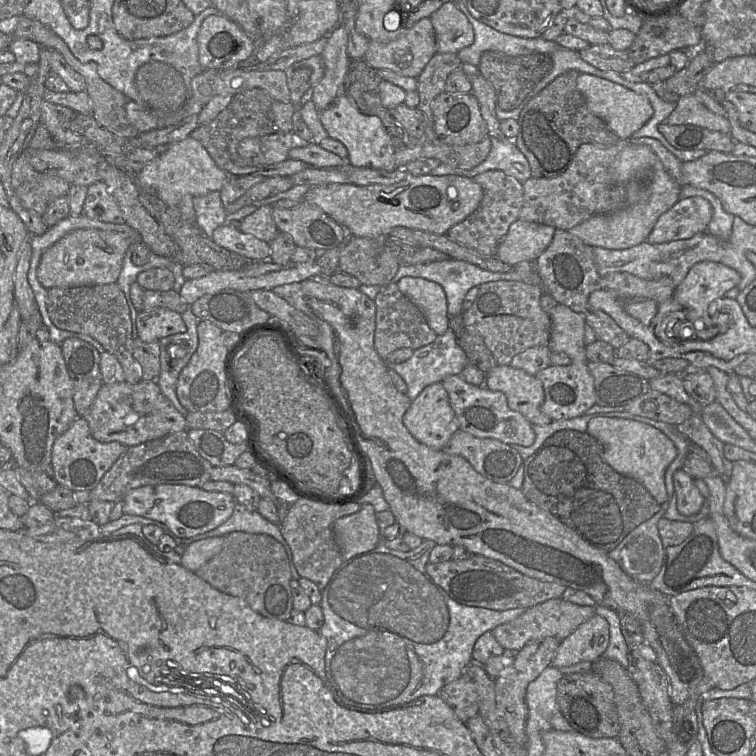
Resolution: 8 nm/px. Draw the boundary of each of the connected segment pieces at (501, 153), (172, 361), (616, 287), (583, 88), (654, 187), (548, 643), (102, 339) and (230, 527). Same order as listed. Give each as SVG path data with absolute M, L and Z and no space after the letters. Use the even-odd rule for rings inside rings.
M490 137L490 139L491 150L489 155L473 169L462 170L441 163L430 174L433 176L459 175L474 178L478 174L489 170L501 170L521 183L532 177L529 162L513 140L505 137L499 139Z
M189 306L182 313L187 331L166 336L160 342L160 373L156 382L165 397L185 417L188 410L182 406L176 395L176 385L181 370L187 365L198 347L197 326L199 319Z
M614 272L600 278L600 288L616 291L624 300L624 309L643 325L649 326L657 313L658 304L673 297L676 285L669 276L644 280L627 272Z
M580 73L577 88L583 95L589 111L602 119L619 139L630 139L632 134L653 116L653 107L646 97L607 79Z
M627 144L611 163L609 174L614 186L645 181L644 185L640 185L638 201L606 214L594 215L568 232L588 246L607 249L630 248L647 240L657 219L680 199L682 186L669 175L658 156L646 145Z
M547 637L526 644L521 650L515 653L512 665L494 679L496 705L502 713L502 717L507 724L513 740L522 746L526 746L527 742L526 721L528 707L525 700L527 686L545 668L551 665L559 644L560 641L553 637Z
M117 283L50 288L46 308L57 328L89 335L101 343L105 351L114 355L122 366L126 382L137 383L142 380L140 365L133 357L130 310Z
M238 503L235 504L232 515L224 523L208 532L181 539L182 543L176 543L174 551L182 556L186 548L193 542L210 537L225 536L235 531L268 534L274 537L284 546L289 563L293 565L293 554L289 544L281 533L280 526L265 519L257 510L250 511Z

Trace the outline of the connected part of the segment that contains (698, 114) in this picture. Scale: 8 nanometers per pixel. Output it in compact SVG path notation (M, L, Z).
M694 94L680 96L675 109L665 123L670 125L696 125L711 131L731 134L727 117L717 115L702 104Z

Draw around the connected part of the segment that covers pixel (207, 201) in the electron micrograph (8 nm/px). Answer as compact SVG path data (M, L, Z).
M220 191L194 197L193 206L197 226L211 238L216 228L226 222L226 210L223 207Z

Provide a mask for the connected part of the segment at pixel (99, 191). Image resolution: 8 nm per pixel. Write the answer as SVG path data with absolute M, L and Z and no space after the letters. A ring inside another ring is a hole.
M103 181L95 182L87 187L83 215L105 223L125 223L116 200L109 193L109 189Z

